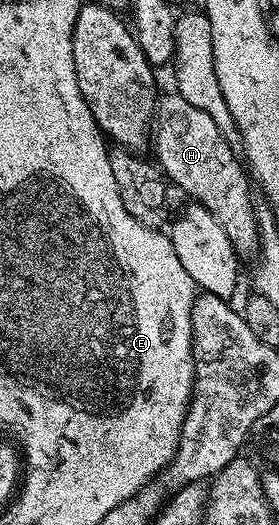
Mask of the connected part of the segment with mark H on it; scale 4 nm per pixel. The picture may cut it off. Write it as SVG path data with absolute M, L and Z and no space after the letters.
M170 91L167 97L166 94L159 96L156 128L152 133L152 150L157 164L173 184L175 181L190 196L191 202L203 205L218 220L235 251L246 255L259 248L260 221L254 218L251 178L236 149L234 154L233 147L226 141L229 141L227 134L216 127L212 115L200 111L200 107L192 107L192 103L177 91Z

